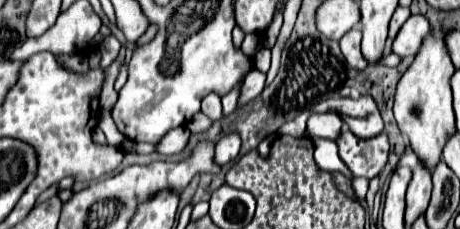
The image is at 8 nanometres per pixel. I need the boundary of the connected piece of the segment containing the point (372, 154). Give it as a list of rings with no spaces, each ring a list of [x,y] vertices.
[[[343,125],[343,133],[337,139],[337,147],[339,157],[351,169],[353,177],[365,179],[373,179],[375,175],[379,175],[389,155],[389,141],[385,133],[373,139],[359,139],[347,129],[347,125]]]

